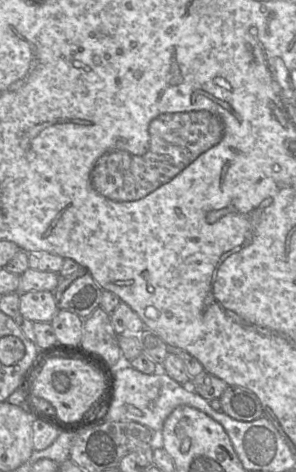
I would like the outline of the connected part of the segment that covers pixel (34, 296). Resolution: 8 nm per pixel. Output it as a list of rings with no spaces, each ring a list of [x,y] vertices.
[[[53,291],[20,293],[19,312],[31,322],[49,322],[57,313]]]

